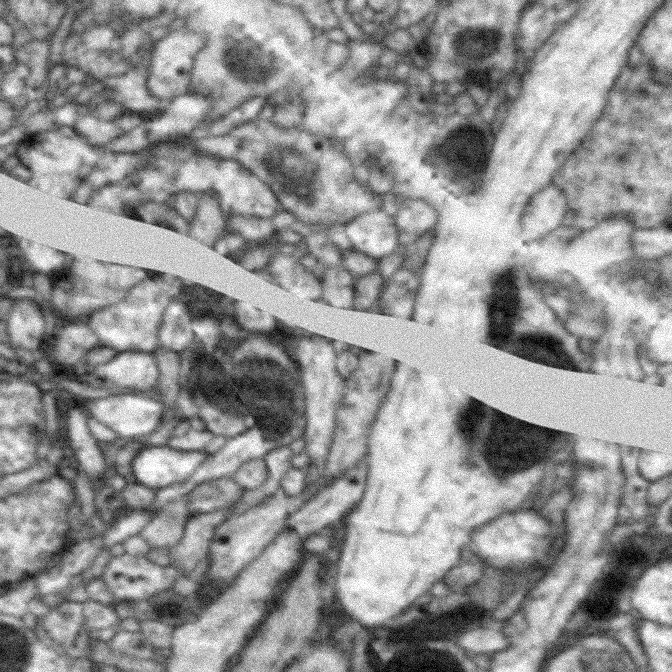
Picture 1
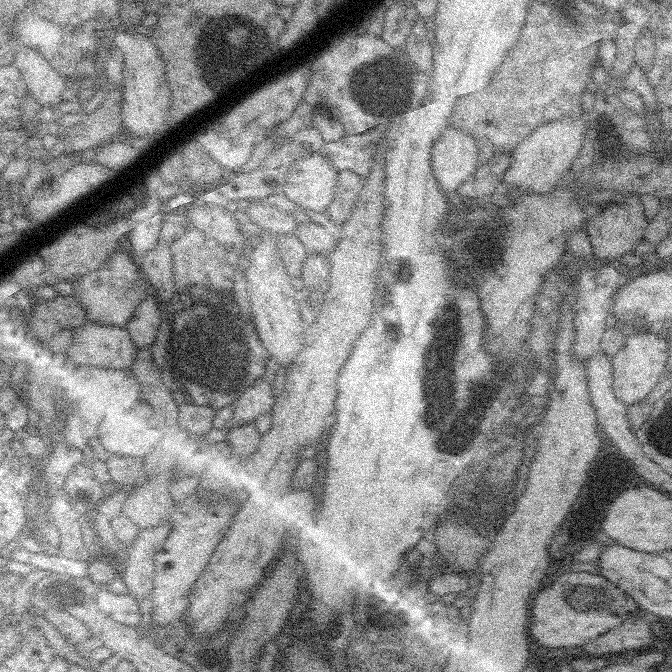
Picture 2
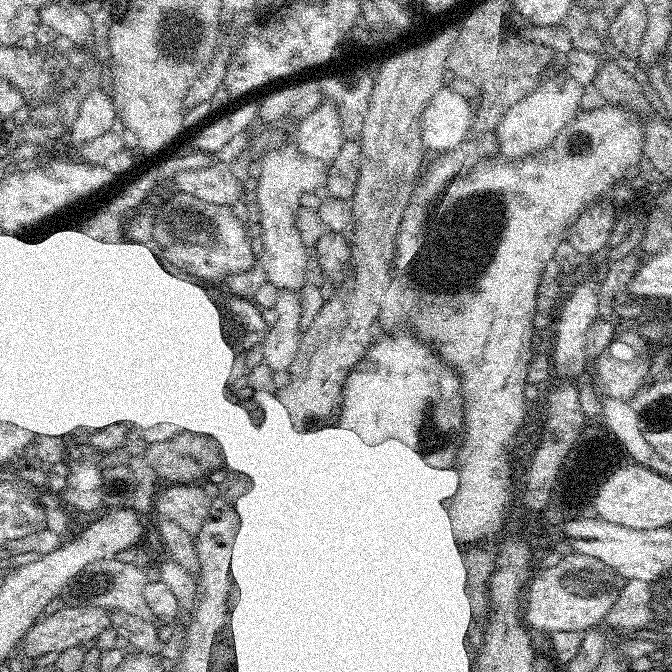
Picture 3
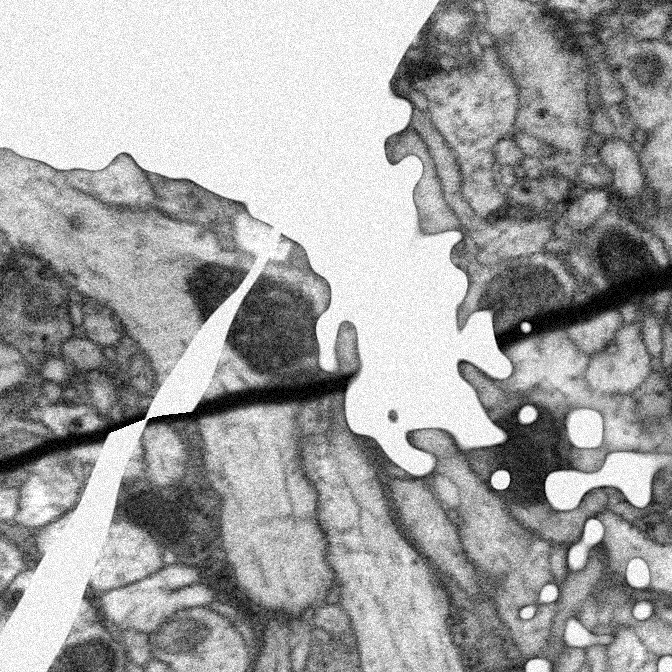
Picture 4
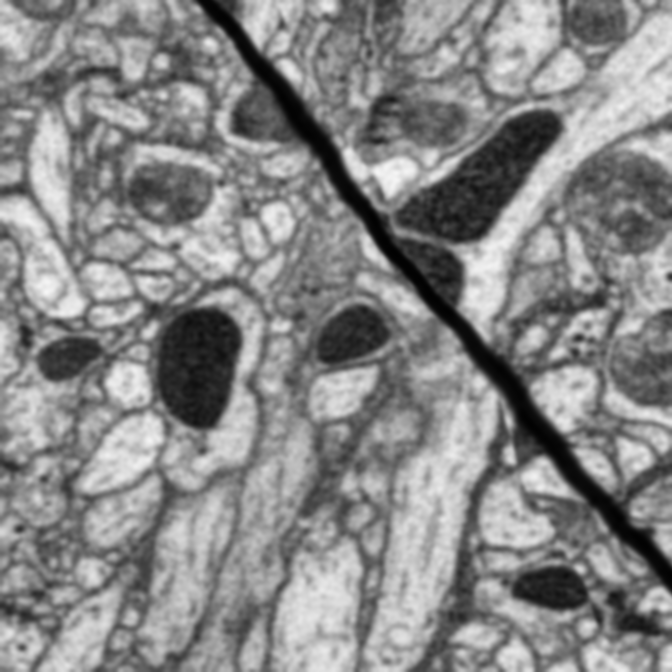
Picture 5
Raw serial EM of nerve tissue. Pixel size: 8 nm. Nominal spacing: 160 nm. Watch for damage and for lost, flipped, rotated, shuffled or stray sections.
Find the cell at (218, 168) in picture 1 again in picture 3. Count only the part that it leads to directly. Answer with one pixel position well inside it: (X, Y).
(263, 60)

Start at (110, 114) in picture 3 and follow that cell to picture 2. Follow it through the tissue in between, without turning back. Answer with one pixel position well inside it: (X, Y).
(145, 91)

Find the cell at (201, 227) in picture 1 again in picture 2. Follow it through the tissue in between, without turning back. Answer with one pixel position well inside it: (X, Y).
(215, 43)

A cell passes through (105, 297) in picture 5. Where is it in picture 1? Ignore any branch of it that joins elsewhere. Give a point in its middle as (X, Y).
(134, 370)

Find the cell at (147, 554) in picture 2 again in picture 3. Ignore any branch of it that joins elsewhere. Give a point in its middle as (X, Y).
(178, 581)

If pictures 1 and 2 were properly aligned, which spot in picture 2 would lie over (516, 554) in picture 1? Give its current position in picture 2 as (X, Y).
(499, 484)

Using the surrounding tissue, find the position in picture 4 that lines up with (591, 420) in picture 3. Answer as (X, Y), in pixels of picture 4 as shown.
(137, 467)

